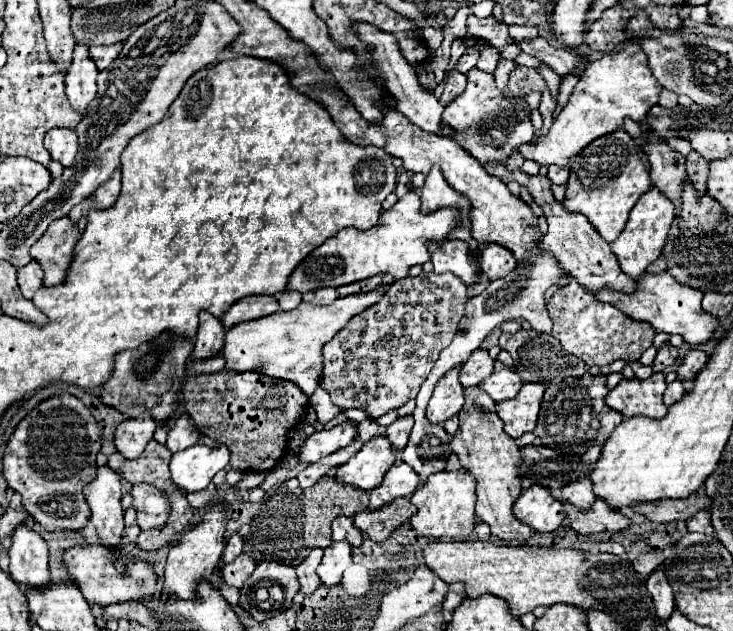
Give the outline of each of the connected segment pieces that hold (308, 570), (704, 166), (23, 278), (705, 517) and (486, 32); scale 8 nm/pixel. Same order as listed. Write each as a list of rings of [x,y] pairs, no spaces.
[[[312,548],[312,552],[296,566],[296,572],[298,572],[298,580],[300,580],[300,590],[304,592],[304,596],[312,594],[322,582],[320,582],[320,576],[316,574],[316,568],[322,560],[322,548]]]
[[[696,150],[686,156],[686,172],[698,192],[706,190],[706,176],[708,176],[708,160],[702,158]]]
[[[36,260],[18,270],[18,286],[28,300],[34,296],[36,290],[42,288],[42,268]]]
[[[702,510],[702,512],[694,514],[692,518],[688,518],[686,526],[688,526],[690,532],[704,532],[704,534],[716,536],[716,530],[714,530],[714,526],[710,522],[710,512],[706,512],[706,510]]]
[[[470,14],[466,28],[468,28],[468,36],[482,38],[496,50],[502,50],[504,46],[512,44],[512,38],[508,36],[508,26],[500,20],[496,20],[494,16],[476,18],[474,14]]]

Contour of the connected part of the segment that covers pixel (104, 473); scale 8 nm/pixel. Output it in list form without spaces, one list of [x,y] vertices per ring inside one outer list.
[[[106,464],[98,466],[96,478],[84,486],[84,498],[90,506],[90,522],[96,526],[96,532],[98,532],[98,538],[102,540],[102,544],[110,546],[110,548],[120,548],[120,544],[122,544],[124,512],[120,506],[120,498],[122,498],[120,490],[122,490],[122,474],[112,470]]]

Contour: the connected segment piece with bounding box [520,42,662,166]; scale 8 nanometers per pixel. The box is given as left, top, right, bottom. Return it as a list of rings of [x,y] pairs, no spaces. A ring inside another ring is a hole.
[[[630,42],[620,52],[608,52],[600,60],[590,62],[586,72],[580,76],[578,84],[574,86],[568,104],[562,108],[556,122],[552,124],[550,132],[546,136],[540,136],[534,144],[522,144],[520,152],[524,154],[524,158],[530,158],[540,166],[564,166],[594,138],[620,130],[624,118],[642,122],[648,108],[658,102],[660,90],[662,86],[648,68],[648,58],[644,56],[642,48]]]

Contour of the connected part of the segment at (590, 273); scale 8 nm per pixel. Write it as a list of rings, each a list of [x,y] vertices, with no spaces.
[[[486,162],[486,172],[492,176],[498,176],[502,182],[512,182],[516,180],[520,186],[526,186],[528,192],[532,194],[534,202],[542,208],[546,222],[548,222],[548,234],[540,238],[540,250],[550,250],[558,260],[560,266],[564,266],[564,270],[576,278],[584,288],[590,290],[598,290],[598,288],[614,288],[620,292],[632,292],[634,290],[634,280],[628,278],[620,264],[618,258],[612,254],[610,244],[606,240],[602,240],[602,236],[598,234],[598,230],[590,224],[590,220],[580,214],[580,212],[570,212],[564,208],[562,202],[558,202],[552,196],[552,182],[548,176],[528,176],[522,170],[508,170],[504,162]]]

